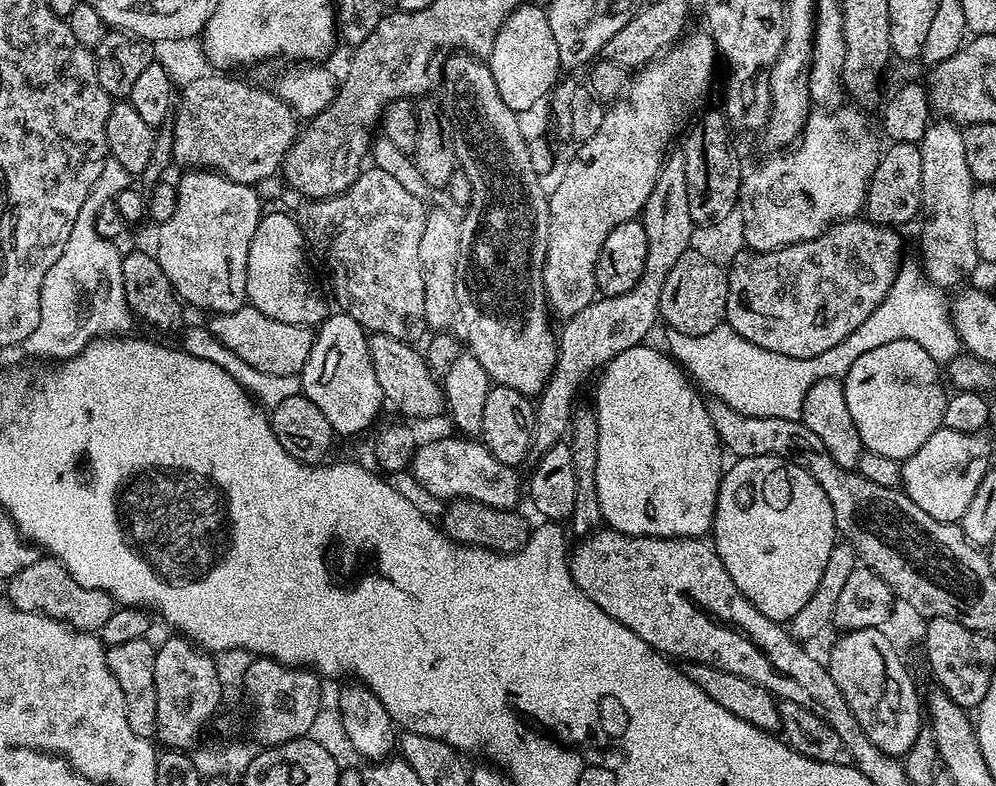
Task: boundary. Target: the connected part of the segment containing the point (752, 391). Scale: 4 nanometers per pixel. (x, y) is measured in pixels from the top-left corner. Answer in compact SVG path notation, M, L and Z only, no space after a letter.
M904 262L878 310L874 310L854 334L814 358L803 360L762 350L762 346L746 342L746 338L739 336L726 322L710 330L710 334L691 336L669 331L666 348L672 359L709 397L726 402L726 406L736 412L758 418L799 420L802 402L816 380L843 378L866 350L875 350L885 342L918 342L918 346L941 366L961 355L962 345L952 325L950 300L944 296L947 296L945 289L925 280L924 269L919 263Z

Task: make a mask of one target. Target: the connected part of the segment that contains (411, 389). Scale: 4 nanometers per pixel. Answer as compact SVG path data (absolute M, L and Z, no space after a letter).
M381 332L369 335L368 353L370 354L370 362L374 366L374 375L378 378L378 386L382 386L382 394L385 401L389 405L392 403L404 415L401 417L407 418L412 422L417 422L416 420L432 420L439 412L441 415L445 411L444 390L441 381L437 379L432 369L428 367L428 361L422 355L421 349L419 352L418 349L411 348L410 345L411 343L408 340L390 338Z

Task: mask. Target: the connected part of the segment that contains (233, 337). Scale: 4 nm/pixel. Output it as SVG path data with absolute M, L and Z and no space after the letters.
M245 306L233 312L218 312L207 321L206 327L226 346L239 354L249 366L262 370L262 374L290 374L299 376L306 358L310 356L314 332L307 324L278 322L262 310Z

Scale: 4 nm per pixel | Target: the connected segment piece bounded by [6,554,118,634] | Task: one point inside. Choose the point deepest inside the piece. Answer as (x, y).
(46, 587)

